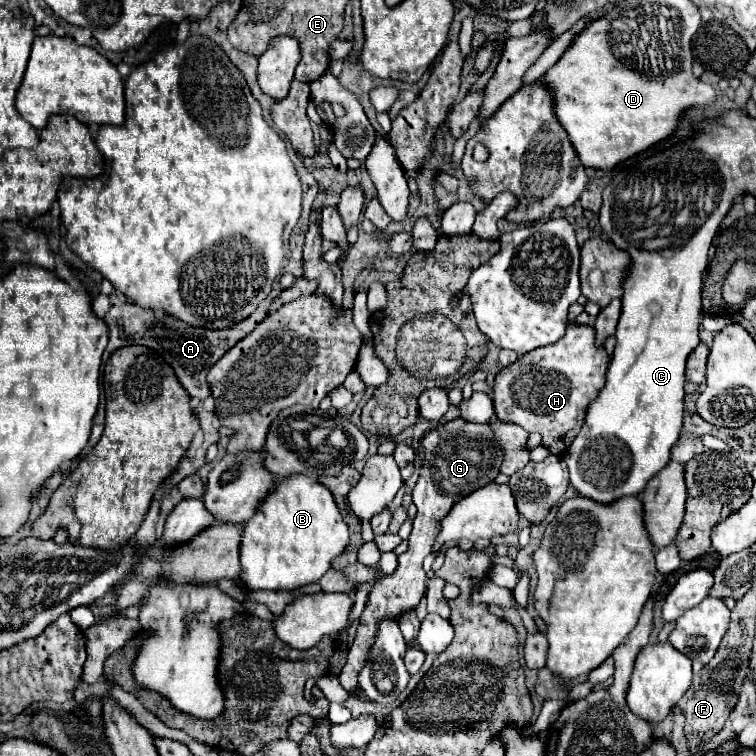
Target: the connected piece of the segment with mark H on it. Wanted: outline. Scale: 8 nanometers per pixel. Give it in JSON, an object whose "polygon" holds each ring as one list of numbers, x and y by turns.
{"polygon":[[572,322,562,340,520,356,496,374,492,394,496,416,522,426,526,432,540,432,542,444,550,446,554,456,562,456,580,432,588,404,604,388,608,362,606,350,594,342,594,328]]}

